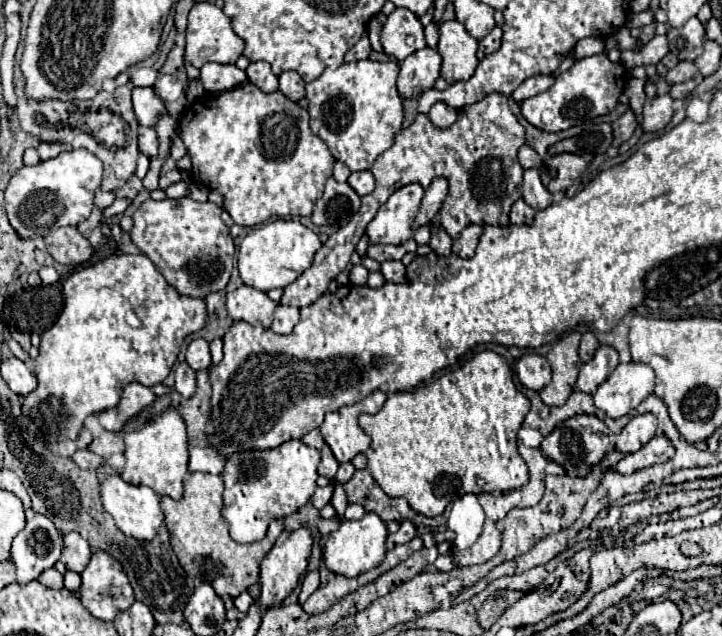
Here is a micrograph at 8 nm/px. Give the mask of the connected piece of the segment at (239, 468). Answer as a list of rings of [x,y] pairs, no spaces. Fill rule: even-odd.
[[[290,440],[274,450],[244,450],[232,454],[222,472],[224,480],[224,510],[222,518],[228,524],[234,542],[258,542],[264,538],[270,520],[286,518],[298,512],[314,494],[320,452],[306,446],[302,440]]]

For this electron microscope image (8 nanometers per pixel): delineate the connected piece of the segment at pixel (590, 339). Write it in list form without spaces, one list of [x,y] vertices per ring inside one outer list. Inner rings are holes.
[[[586,332],[580,340],[580,350],[578,350],[582,362],[588,362],[594,356],[594,352],[598,350],[598,346],[600,346],[600,342],[596,340],[596,336],[592,332]]]

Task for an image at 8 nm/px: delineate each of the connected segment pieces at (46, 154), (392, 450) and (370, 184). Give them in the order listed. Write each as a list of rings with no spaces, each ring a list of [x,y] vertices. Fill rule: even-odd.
[[[40,142],[38,144],[38,154],[40,154],[42,160],[48,160],[48,158],[58,156],[64,150],[70,150],[70,148],[72,146],[70,144],[64,144],[64,142]]]
[[[490,350],[478,352],[478,354],[474,354],[470,360],[466,360],[458,370],[454,370],[454,372],[442,376],[440,380],[436,380],[436,382],[432,382],[432,384],[428,384],[428,386],[424,386],[424,390],[416,390],[416,392],[396,392],[396,394],[392,394],[392,396],[384,402],[384,406],[382,406],[382,410],[380,410],[378,414],[360,414],[360,426],[362,426],[362,430],[372,438],[370,450],[366,452],[368,470],[370,470],[370,474],[372,474],[372,478],[378,482],[378,486],[380,486],[388,496],[392,496],[392,498],[398,498],[398,496],[406,498],[408,504],[410,504],[410,508],[416,510],[416,512],[420,512],[420,514],[424,514],[424,516],[438,516],[438,514],[442,514],[444,508],[446,508],[450,502],[454,502],[456,498],[460,498],[460,496],[464,496],[464,494],[480,494],[480,492],[496,492],[496,490],[502,490],[502,492],[506,492],[506,490],[518,490],[518,488],[522,488],[522,486],[528,482],[528,468],[526,468],[526,462],[522,460],[522,456],[518,454],[518,448],[516,448],[516,444],[518,444],[516,434],[518,434],[518,430],[520,430],[520,426],[522,426],[524,416],[528,414],[528,410],[530,410],[530,400],[528,400],[522,392],[516,390],[514,380],[512,380],[512,372],[510,372],[510,366],[508,366],[506,358],[500,356],[500,354],[496,354],[496,352],[490,352]],[[478,478],[484,478],[484,480],[486,480],[486,486],[484,486],[484,488],[480,488],[480,486],[476,484]]]
[[[362,170],[362,172],[352,172],[348,176],[348,184],[354,186],[358,196],[366,196],[374,190],[374,176],[370,174],[370,170]]]

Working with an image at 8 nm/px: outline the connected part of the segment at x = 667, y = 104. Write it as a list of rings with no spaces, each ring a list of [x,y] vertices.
[[[670,94],[656,96],[644,104],[644,132],[662,130],[674,116],[674,100]]]

